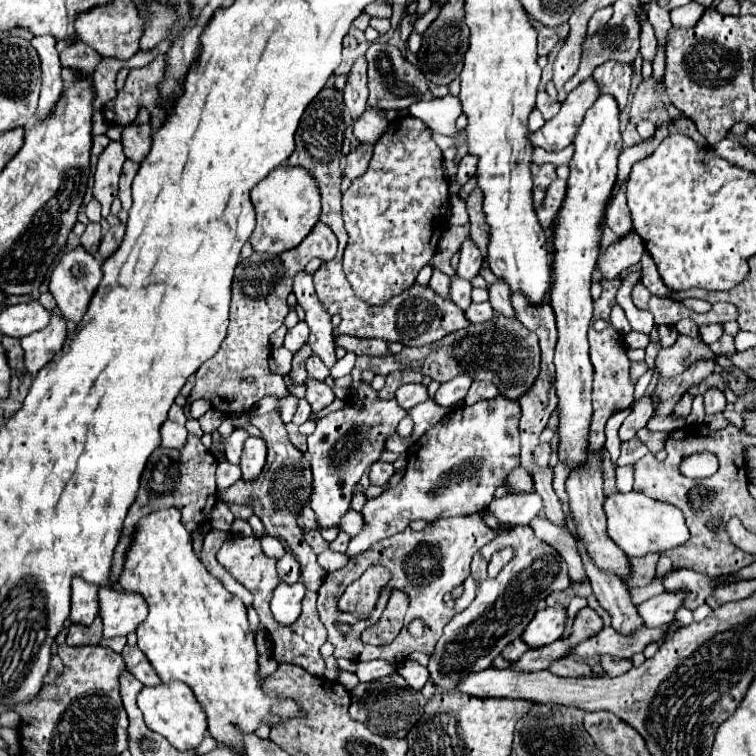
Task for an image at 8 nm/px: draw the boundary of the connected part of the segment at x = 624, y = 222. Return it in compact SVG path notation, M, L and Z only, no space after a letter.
M625 182L619 186L615 198L609 204L607 226L617 236L625 236L625 232L629 232L629 228L631 228L631 216L629 216L629 208L627 208L627 202L625 202Z

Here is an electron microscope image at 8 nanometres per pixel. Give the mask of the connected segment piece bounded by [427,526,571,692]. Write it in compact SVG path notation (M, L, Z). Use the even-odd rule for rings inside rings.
M517 526L509 532L497 534L491 544L481 548L473 556L471 576L477 582L477 598L469 604L469 608L453 616L451 622L445 626L445 632L439 638L427 666L433 684L443 692L453 692L453 684L459 684L461 676L467 676L469 672L481 672L481 668L489 668L495 656L499 656L509 642L523 634L525 626L533 620L537 612L539 600L545 600L551 592L571 586L565 560L561 560L555 548L539 540L531 526ZM507 546L515 548L515 558L499 572L497 578L489 578L489 556Z

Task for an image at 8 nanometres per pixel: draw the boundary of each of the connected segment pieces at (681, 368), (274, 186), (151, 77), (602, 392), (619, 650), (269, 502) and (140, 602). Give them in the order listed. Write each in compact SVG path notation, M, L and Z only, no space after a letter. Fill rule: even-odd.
M679 336L677 342L669 348L661 348L655 368L659 376L677 376L685 372L695 360L711 359L721 368L723 372L733 372L735 364L729 360L729 357L715 356L711 348L701 342L701 338L689 338L689 336Z
M281 164L251 190L251 202L257 212L257 226L249 242L257 252L281 254L285 250L291 250L299 246L319 222L321 196L317 192L315 180L303 168L291 168L287 164Z
M157 56L151 64L143 68L129 70L129 78L123 86L123 90L117 92L117 96L103 106L103 116L109 126L127 126L135 120L137 108L143 104L151 112L151 124L153 128L159 128L165 120L165 112L161 104L157 102L157 86L163 80L163 68L165 68L165 56Z
M613 326L605 328L603 332L597 332L595 328L589 328L588 341L589 357L593 370L595 370L592 386L593 418L591 418L591 426L589 426L588 441L591 451L599 451L605 444L605 432L603 432L605 422L615 414L615 410L631 406L635 384L629 380L629 358L625 354L623 338L619 336L619 332Z
M669 624L661 630L661 628L637 628L637 632L633 634L621 634L615 628L603 628L597 636L581 642L573 654L581 656L583 660L593 658L593 656L615 656L615 658L631 658L637 652L643 652L647 644L651 642L661 642L667 638L669 632Z
M277 412L271 414L263 414L263 416L249 416L249 424L253 424L255 428L259 428L267 440L267 464L261 472L261 476L255 482L235 482L231 488L227 488L219 500L225 504L253 504L255 514L261 518L261 522L265 524L265 530L269 536L277 538L285 550L289 554L293 554L293 558L299 562L301 566L301 580L305 584L307 590L317 592L317 588L321 586L321 580L325 580L325 570L317 564L317 556L315 552L309 548L309 544L303 540L301 528L297 526L297 514L301 510L301 506L305 502L309 502L309 494L313 488L313 476L311 476L311 468L309 468L309 460L305 458L305 454L301 454L289 440L287 440L287 430L285 424L281 422Z
M101 588L99 612L103 618L103 638L127 636L147 618L147 604L139 594Z

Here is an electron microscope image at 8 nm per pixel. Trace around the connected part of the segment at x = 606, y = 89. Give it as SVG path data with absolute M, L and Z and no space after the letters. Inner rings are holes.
M611 60L593 72L593 80L597 80L601 94L611 94L617 100L617 106L623 110L627 106L631 74L631 64L617 64Z

